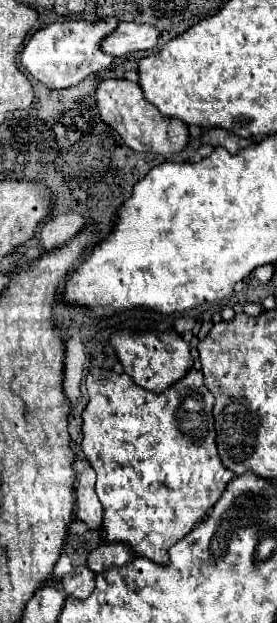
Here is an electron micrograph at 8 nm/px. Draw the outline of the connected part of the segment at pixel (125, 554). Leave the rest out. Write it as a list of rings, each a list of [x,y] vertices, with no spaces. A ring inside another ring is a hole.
[[[104,542],[98,548],[94,548],[88,556],[88,568],[96,574],[104,572],[104,568],[116,564],[124,566],[126,562],[134,560],[134,550],[128,544],[122,542]]]

